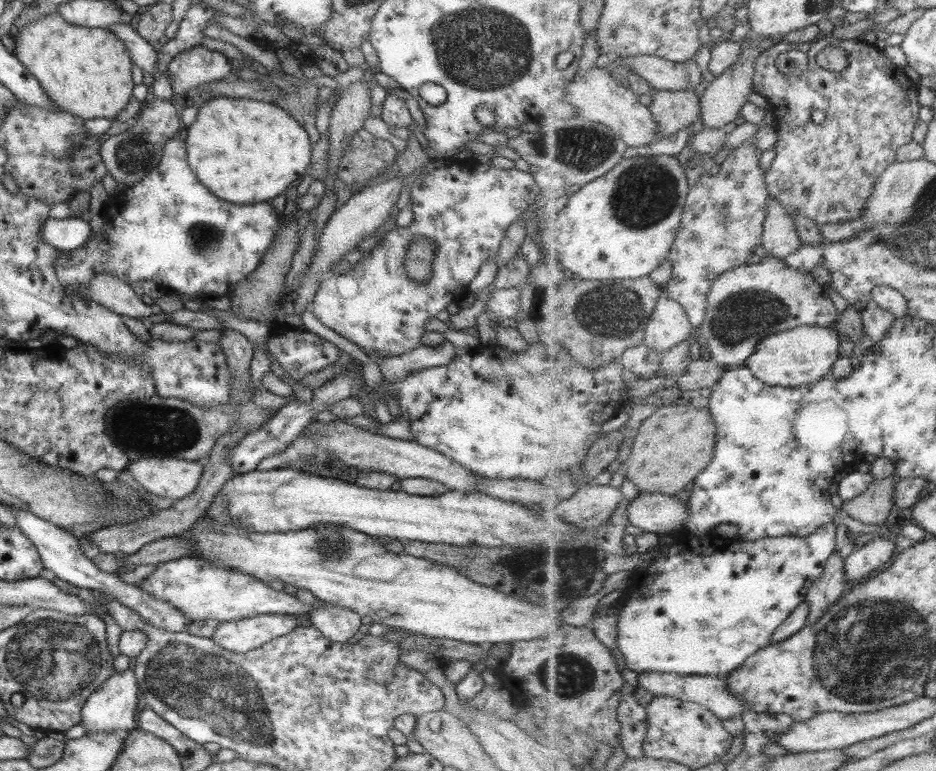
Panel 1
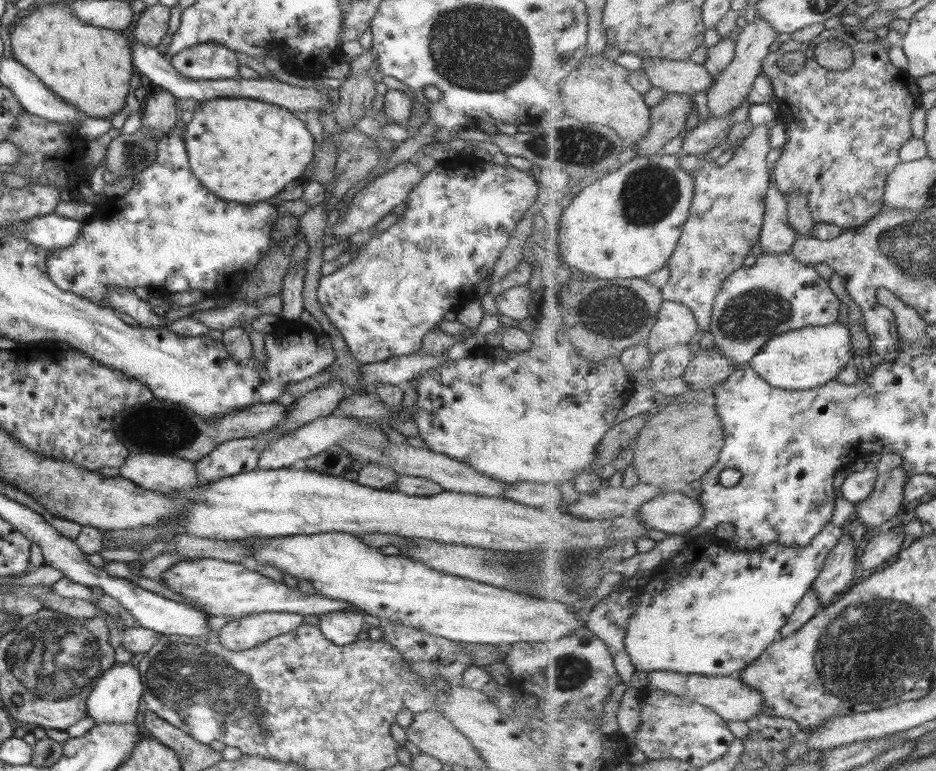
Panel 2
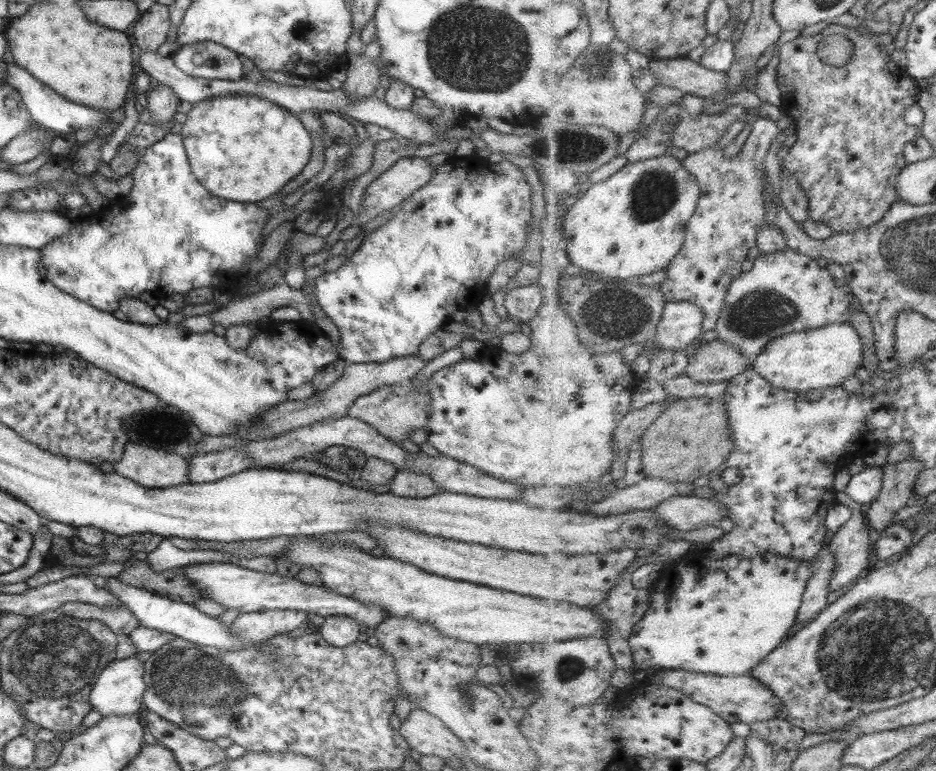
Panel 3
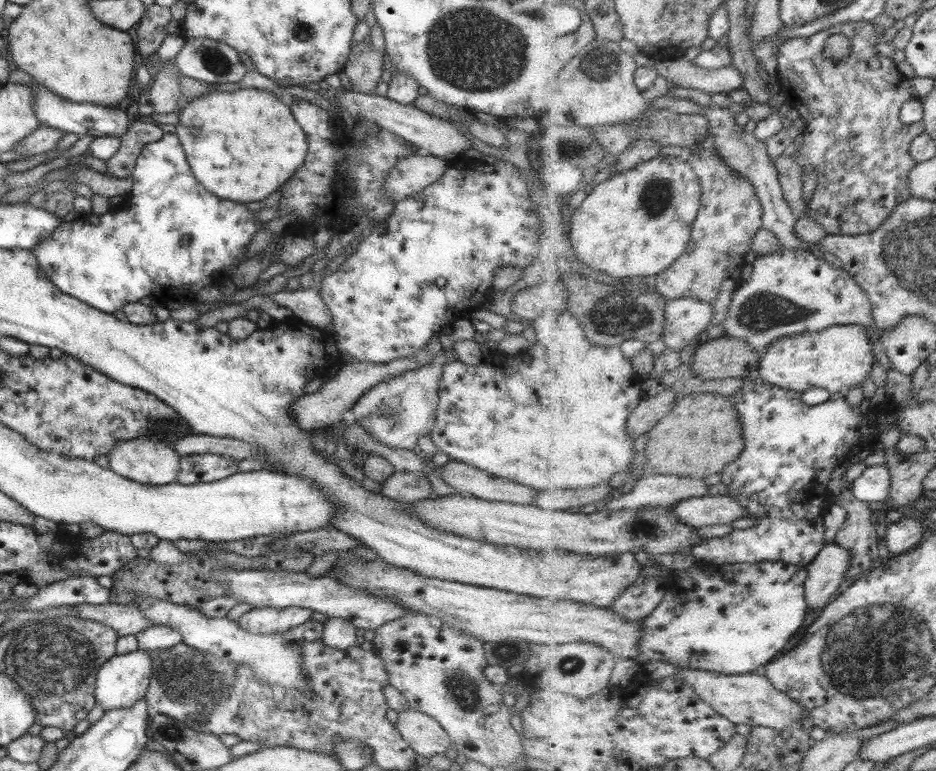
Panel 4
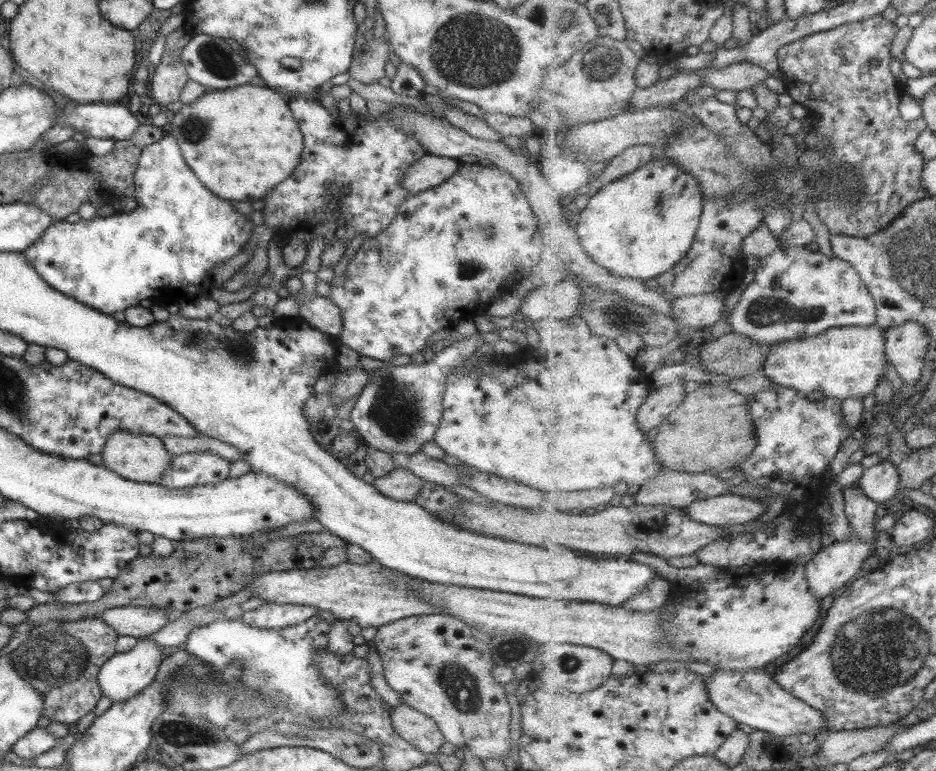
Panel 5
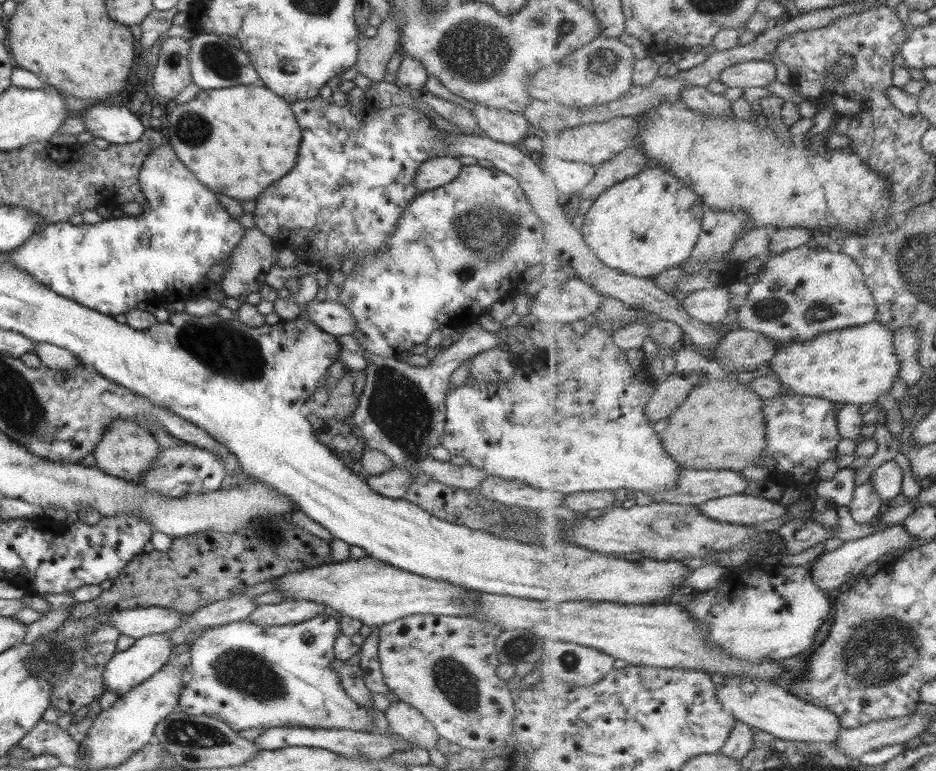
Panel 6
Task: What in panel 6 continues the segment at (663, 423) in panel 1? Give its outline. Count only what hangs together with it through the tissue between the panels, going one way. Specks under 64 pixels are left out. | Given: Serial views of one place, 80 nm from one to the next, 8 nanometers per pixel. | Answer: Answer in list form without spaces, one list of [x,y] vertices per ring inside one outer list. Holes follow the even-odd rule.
[[[711,379],[689,394],[663,431],[666,451],[685,469],[740,471],[758,464],[767,448],[765,400],[745,384]]]

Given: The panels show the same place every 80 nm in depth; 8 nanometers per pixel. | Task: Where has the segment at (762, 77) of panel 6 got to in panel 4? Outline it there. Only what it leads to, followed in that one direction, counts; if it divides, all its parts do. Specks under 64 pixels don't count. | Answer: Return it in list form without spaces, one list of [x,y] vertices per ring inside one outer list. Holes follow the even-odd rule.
[[[684,57],[657,61],[653,66],[667,82],[670,80],[681,88],[703,90],[709,95],[716,92],[728,93],[731,90],[743,89],[744,86],[744,76],[734,66],[709,70]]]

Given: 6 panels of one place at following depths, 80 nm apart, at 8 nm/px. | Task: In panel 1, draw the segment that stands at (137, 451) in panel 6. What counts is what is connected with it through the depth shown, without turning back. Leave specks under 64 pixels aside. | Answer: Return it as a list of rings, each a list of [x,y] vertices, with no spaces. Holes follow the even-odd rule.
[[[163,456],[130,461],[124,471],[145,490],[177,500],[195,490],[202,468],[202,462]]]

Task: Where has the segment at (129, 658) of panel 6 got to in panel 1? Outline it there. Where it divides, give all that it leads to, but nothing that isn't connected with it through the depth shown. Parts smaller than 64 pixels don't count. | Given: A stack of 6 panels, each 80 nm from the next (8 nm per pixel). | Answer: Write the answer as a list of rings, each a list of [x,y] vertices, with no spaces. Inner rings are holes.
[[[129,669],[123,673],[114,673],[105,680],[95,692],[92,692],[80,710],[80,725],[85,732],[115,732],[125,737],[134,728],[135,703],[138,686],[134,672]]]

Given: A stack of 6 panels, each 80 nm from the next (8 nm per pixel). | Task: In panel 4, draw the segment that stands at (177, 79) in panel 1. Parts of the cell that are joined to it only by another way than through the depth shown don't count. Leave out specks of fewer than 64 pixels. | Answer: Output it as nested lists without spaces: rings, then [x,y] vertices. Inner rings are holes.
[[[189,38],[182,44],[181,50],[172,59],[176,70],[183,76],[203,81],[214,85],[224,85],[224,87],[235,87],[235,83],[248,70],[248,68],[241,63],[237,56],[236,50],[230,46],[211,40],[209,38]]]

